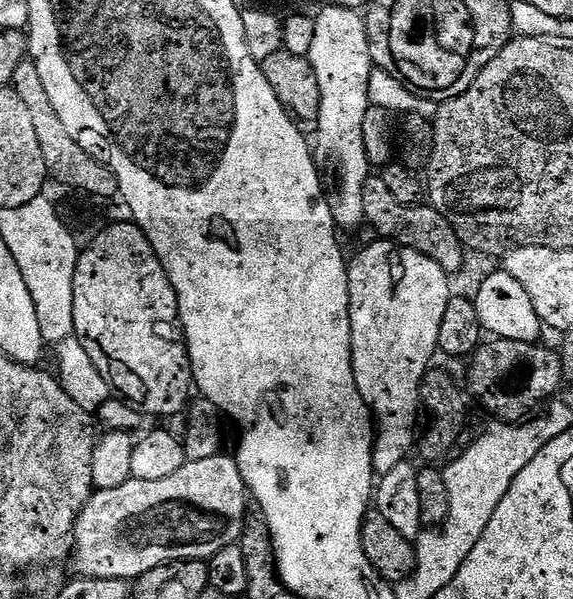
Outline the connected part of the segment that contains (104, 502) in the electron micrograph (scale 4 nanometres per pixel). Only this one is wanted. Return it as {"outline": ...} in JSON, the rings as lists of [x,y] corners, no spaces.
{"outline":[[[222,453],[220,455],[216,455],[215,457],[207,457],[207,461],[186,461],[178,472],[172,473],[169,477],[160,478],[157,481],[145,481],[131,478],[128,479],[127,482],[123,485],[119,485],[119,489],[103,489],[102,491],[94,490],[93,494],[90,495],[89,500],[87,501],[87,505],[79,513],[79,517],[77,518],[76,524],[73,529],[73,538],[71,540],[71,559],[73,555],[73,567],[75,570],[77,570],[74,572],[76,572],[76,574],[83,579],[124,579],[126,581],[136,581],[136,579],[143,573],[147,573],[148,571],[155,569],[156,567],[161,567],[165,563],[178,563],[181,559],[203,559],[208,561],[213,558],[213,555],[215,553],[219,553],[219,549],[223,549],[224,547],[232,547],[238,542],[238,540],[240,540],[241,535],[245,531],[245,525],[247,522],[245,510],[248,509],[249,503],[251,507],[251,496],[245,486],[243,477],[241,476],[239,469],[237,468],[237,460],[232,454],[228,455],[228,453]]]}

